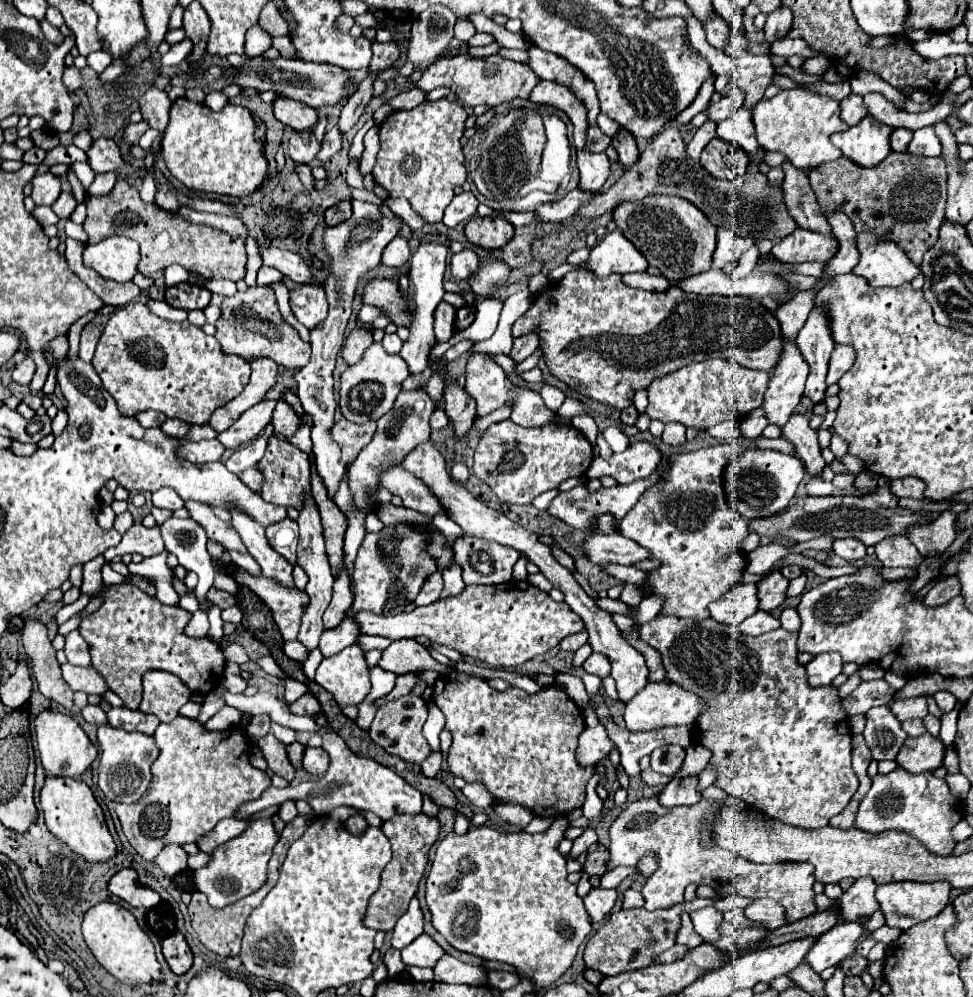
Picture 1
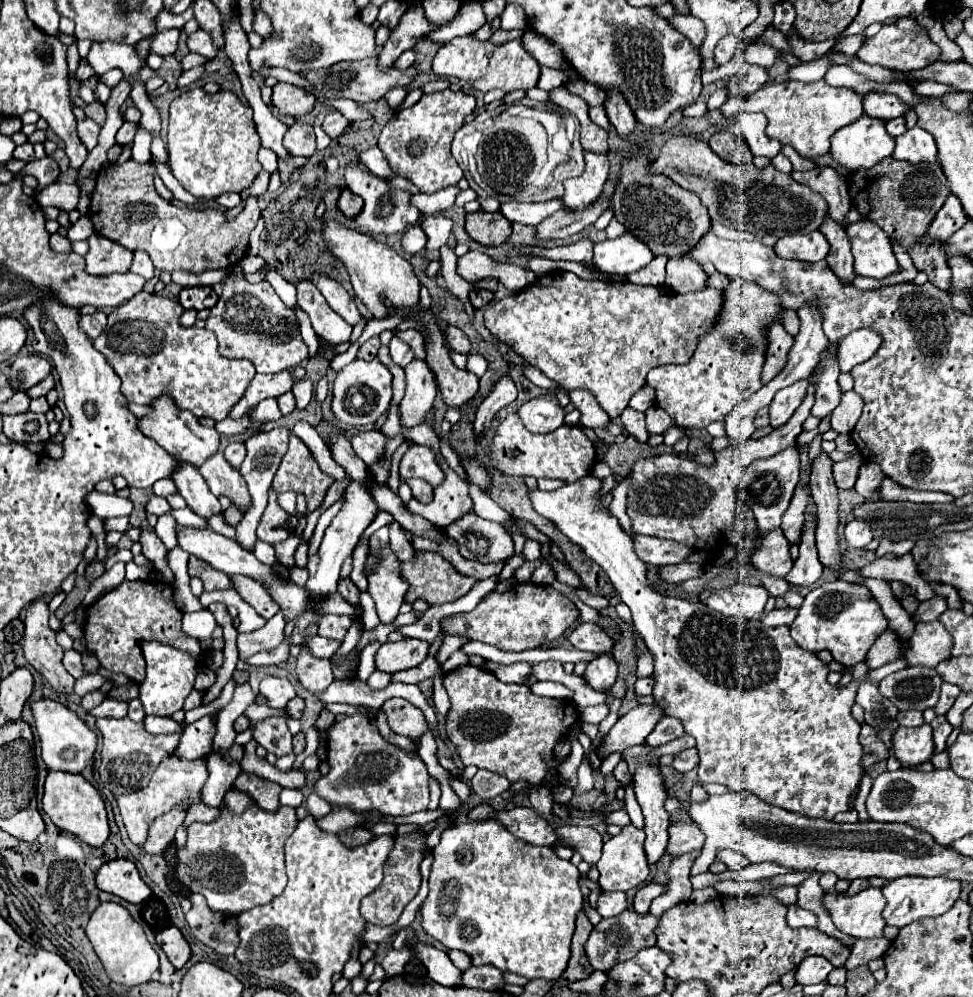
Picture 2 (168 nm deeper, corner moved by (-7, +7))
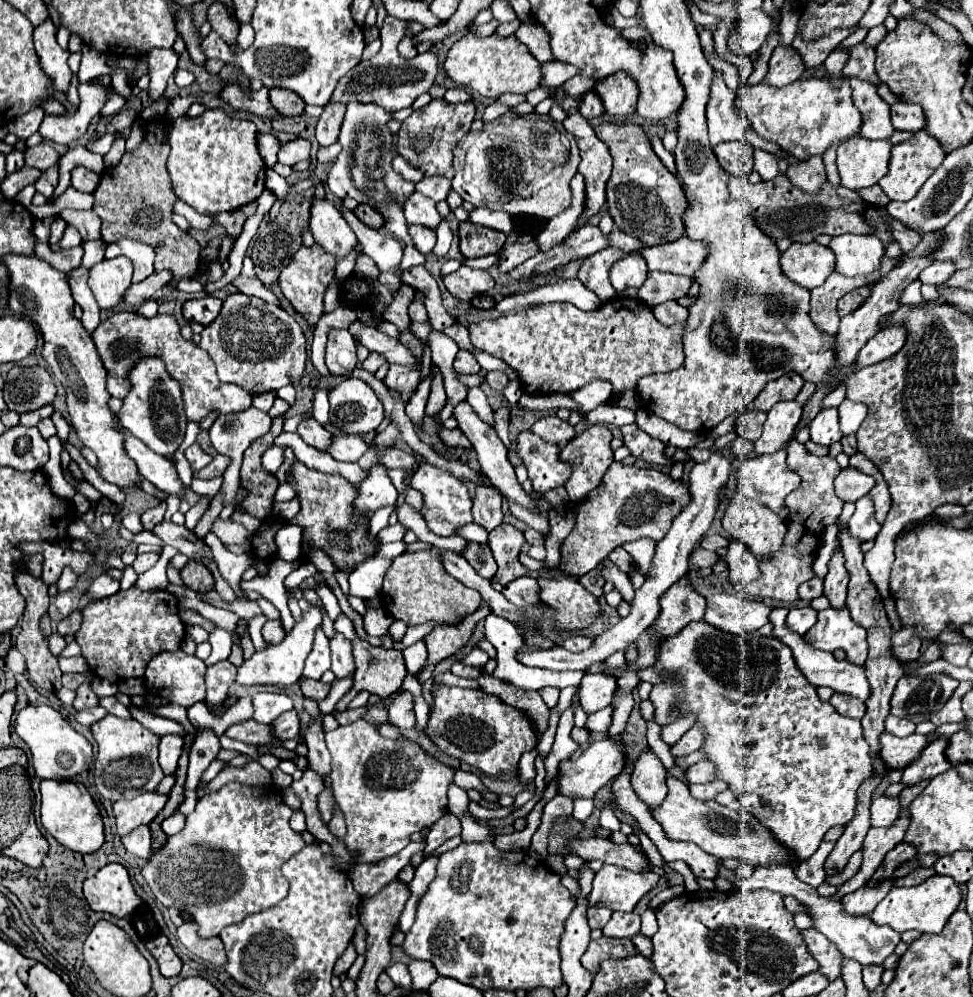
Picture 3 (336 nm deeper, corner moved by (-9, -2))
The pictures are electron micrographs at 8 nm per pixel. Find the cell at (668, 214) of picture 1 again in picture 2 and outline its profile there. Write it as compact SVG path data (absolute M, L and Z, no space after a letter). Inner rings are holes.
M642 150L638 156L622 162L622 176L612 194L614 218L624 224L630 234L642 240L656 256L664 254L668 258L684 258L710 230L712 222L708 210L694 192L680 188L666 176L648 174L648 170L644 170L644 160L648 158Z

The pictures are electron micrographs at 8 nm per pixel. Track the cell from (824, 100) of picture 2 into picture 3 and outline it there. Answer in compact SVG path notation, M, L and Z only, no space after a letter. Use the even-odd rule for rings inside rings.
M842 75L802 77L780 89L760 81L758 85L750 85L742 97L742 113L762 139L780 145L782 151L796 159L822 155L832 143L854 135L862 125L862 115L852 101L850 83Z

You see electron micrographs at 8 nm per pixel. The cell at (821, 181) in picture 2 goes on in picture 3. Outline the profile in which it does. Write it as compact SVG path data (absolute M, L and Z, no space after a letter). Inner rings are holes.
M816 155L816 157L806 159L806 161L790 163L786 169L786 175L792 183L796 183L796 187L800 187L808 193L816 193L820 189L820 183L826 181L822 155Z

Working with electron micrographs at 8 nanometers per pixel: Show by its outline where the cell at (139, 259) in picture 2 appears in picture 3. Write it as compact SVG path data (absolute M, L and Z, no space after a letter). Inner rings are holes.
M116 241L116 243L110 243L106 247L106 259L112 259L112 257L128 257L134 265L134 277L132 277L132 283L140 283L144 281L148 275L154 273L154 251L152 247L148 247L146 243L136 243L136 241Z

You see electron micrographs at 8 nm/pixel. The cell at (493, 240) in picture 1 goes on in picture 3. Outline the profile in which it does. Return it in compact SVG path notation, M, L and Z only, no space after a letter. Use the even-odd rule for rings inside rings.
M468 221L460 223L458 233L460 233L460 253L468 259L498 253L506 241L504 233L492 231L492 229L486 229Z

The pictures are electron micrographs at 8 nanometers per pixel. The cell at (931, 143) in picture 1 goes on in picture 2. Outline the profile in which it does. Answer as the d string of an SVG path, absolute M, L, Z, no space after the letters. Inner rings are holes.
M918 126L906 130L906 134L896 138L896 150L892 154L892 158L896 160L908 160L912 164L918 164L922 160L934 162L936 156L938 156L938 150L932 134Z

